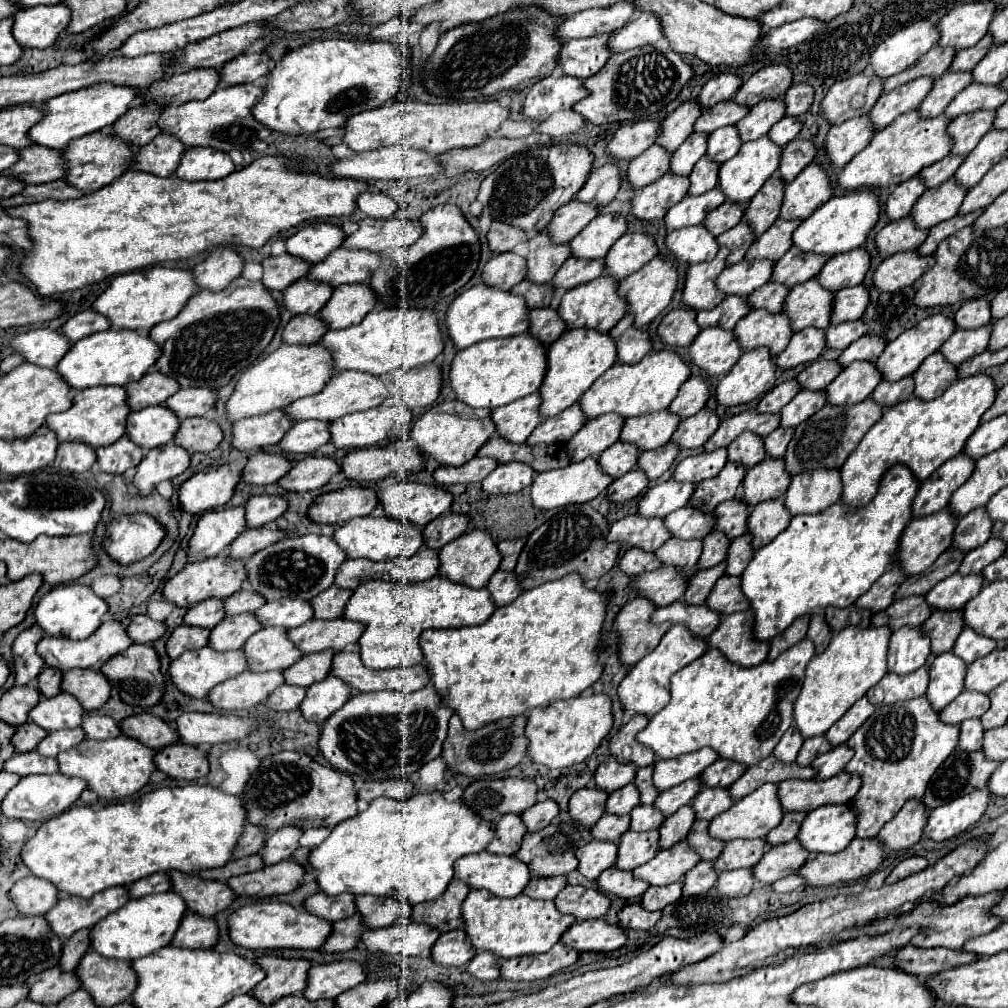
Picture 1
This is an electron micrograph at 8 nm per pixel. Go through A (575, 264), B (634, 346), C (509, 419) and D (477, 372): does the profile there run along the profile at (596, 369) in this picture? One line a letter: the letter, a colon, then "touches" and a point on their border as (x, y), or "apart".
A: apart
B: touches (615, 343)
C: touches (540, 405)
D: touches (545, 369)

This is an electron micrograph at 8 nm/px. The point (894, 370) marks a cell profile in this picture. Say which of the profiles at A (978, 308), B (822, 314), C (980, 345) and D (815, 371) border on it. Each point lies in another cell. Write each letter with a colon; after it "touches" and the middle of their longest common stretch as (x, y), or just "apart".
A: touches (954, 321)
B: apart
C: touches (947, 338)
D: apart

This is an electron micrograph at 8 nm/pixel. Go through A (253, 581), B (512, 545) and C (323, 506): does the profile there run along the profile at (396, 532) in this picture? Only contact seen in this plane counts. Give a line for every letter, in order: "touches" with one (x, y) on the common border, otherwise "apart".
A: touches (340, 546)
B: apart
C: touches (353, 518)

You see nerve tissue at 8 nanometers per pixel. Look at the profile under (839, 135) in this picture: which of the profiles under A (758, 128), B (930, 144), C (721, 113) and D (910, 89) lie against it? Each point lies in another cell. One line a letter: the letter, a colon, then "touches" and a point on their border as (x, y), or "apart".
A: apart
B: touches (861, 150)
C: apart
D: touches (872, 122)

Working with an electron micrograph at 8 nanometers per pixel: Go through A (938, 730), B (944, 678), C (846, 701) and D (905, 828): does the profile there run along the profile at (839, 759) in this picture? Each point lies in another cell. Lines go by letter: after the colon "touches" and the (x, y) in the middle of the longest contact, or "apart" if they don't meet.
A: touches (853, 754)
B: apart
C: apart
D: apart

